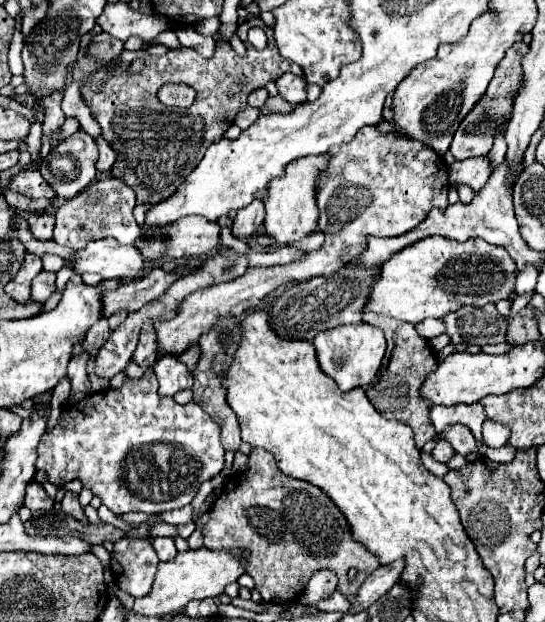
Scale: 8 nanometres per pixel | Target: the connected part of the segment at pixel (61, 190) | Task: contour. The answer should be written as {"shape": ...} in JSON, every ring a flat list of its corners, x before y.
{"shape":[[79,130,77,134,69,136,67,140,63,140,57,148,53,148,47,154,47,158,39,166,39,172,47,180,47,184,51,184,57,198,69,200,69,198,75,198,79,192,83,192,95,180,95,172,97,172,95,156,97,156,95,140,87,132]]}

